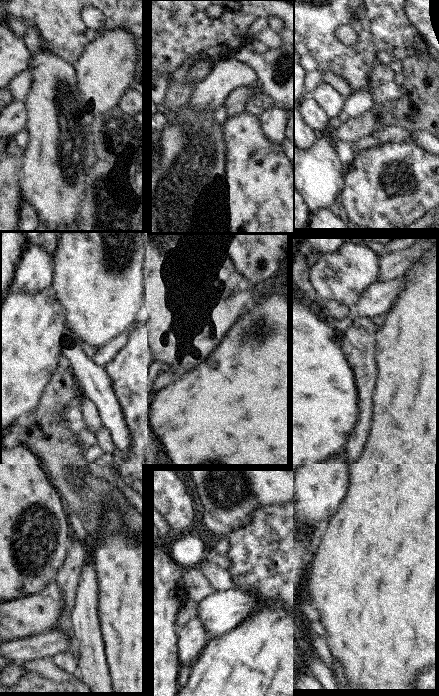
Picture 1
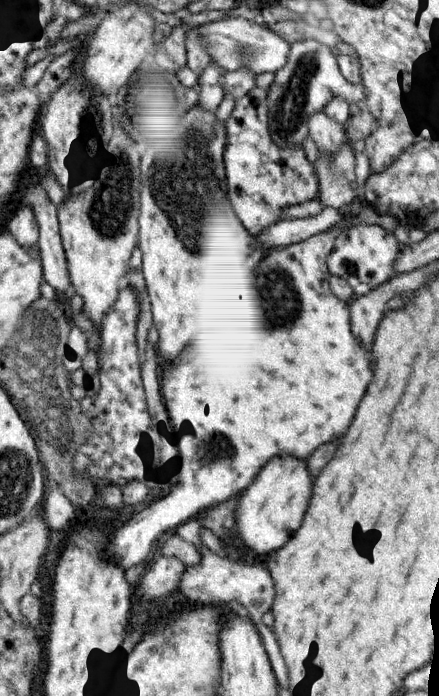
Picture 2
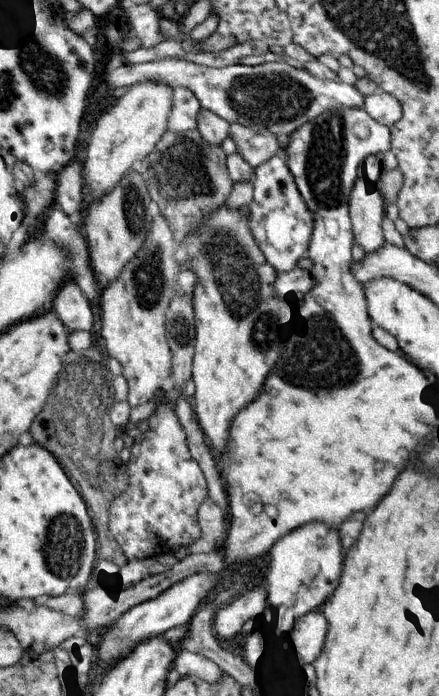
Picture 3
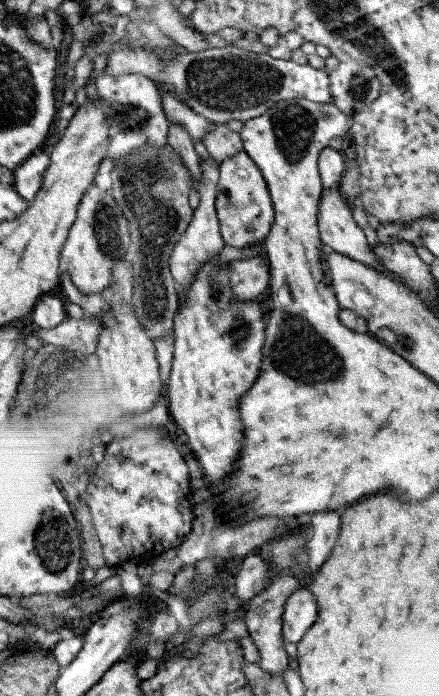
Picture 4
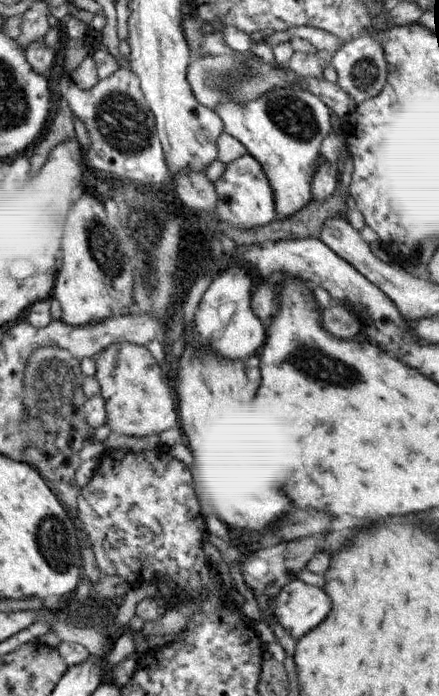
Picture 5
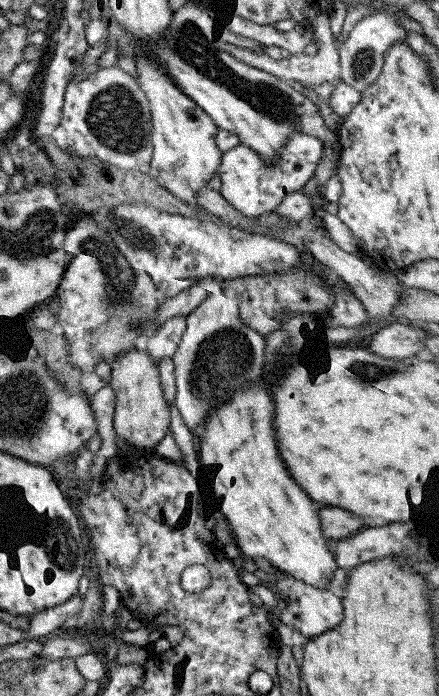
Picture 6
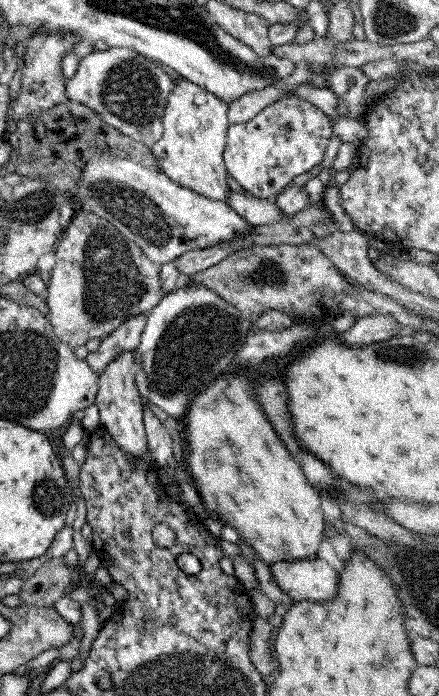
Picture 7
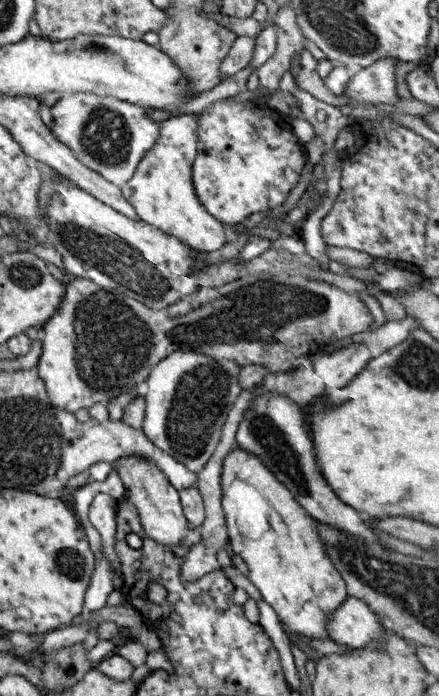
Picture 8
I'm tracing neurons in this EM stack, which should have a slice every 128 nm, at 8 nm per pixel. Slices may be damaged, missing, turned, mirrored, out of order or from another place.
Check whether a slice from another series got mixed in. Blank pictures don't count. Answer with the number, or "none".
none

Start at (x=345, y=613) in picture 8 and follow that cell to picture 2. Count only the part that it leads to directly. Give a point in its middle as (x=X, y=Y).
(x=215, y=580)

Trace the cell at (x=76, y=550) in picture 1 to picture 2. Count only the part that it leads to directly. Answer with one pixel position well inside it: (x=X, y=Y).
(x=17, y=557)

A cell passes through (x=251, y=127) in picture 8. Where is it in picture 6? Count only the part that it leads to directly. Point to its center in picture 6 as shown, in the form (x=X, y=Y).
(x=254, y=190)

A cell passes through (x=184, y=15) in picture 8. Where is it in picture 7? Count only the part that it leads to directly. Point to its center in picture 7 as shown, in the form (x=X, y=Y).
(x=251, y=29)

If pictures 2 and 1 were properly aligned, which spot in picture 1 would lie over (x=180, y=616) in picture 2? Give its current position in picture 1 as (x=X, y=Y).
(x=226, y=650)

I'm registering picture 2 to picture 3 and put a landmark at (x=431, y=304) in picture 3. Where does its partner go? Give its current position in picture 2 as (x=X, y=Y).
(x=388, y=259)

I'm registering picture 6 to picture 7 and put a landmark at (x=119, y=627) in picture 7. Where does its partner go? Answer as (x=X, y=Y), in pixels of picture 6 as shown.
(x=143, y=673)

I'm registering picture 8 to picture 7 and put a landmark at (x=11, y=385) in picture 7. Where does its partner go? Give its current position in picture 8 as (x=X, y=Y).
(x=18, y=451)

